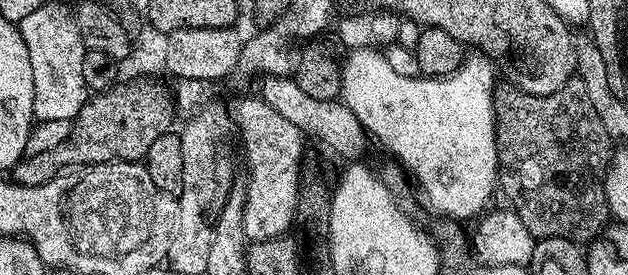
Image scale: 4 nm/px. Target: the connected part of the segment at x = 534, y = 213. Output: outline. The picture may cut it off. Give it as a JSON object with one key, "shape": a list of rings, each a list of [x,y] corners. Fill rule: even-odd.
{"shape":[[[574,77],[563,89],[546,95],[529,95],[516,85],[498,86],[493,97],[493,114],[497,117],[499,191],[509,198],[511,210],[537,239],[563,237],[572,243],[592,243],[611,219],[605,192],[611,144],[599,113],[595,113],[595,105],[591,105],[591,97],[587,97],[587,85]]]}

